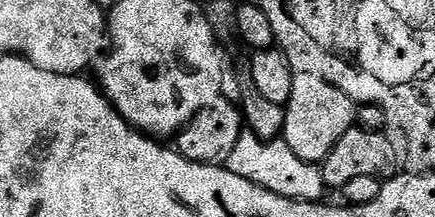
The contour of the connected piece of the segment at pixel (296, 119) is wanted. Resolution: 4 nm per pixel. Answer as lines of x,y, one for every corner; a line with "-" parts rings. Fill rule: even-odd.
298,73
294,76
291,99
283,108
285,110
283,139
287,143
287,147
291,147
291,151
295,151
295,155
299,155
299,159
314,163
324,161
325,156
331,151
331,147
335,147
335,143
339,143
339,139
343,139
343,135
347,135
347,131
354,128
358,110
354,101
346,93
339,91
339,87
335,87
323,80
322,77
316,77
310,73

